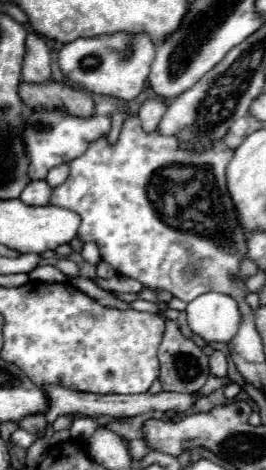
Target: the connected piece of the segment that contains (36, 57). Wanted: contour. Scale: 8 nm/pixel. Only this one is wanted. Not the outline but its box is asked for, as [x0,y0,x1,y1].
[21,33,51,83]

